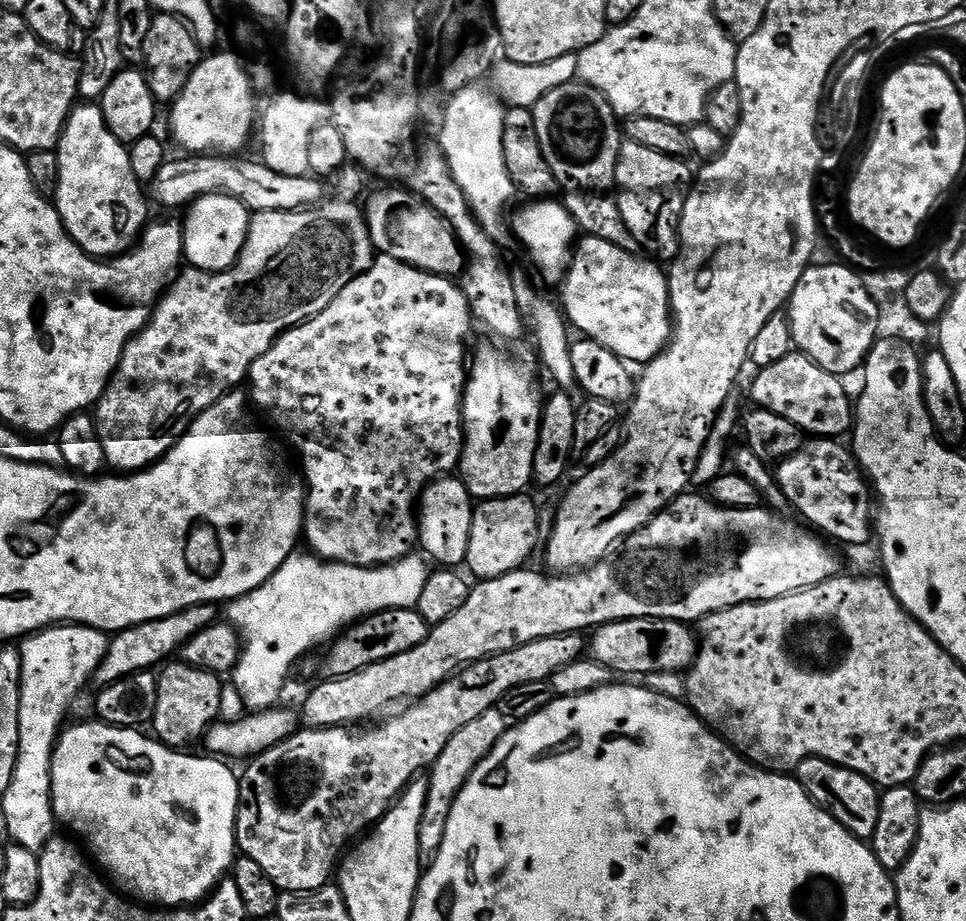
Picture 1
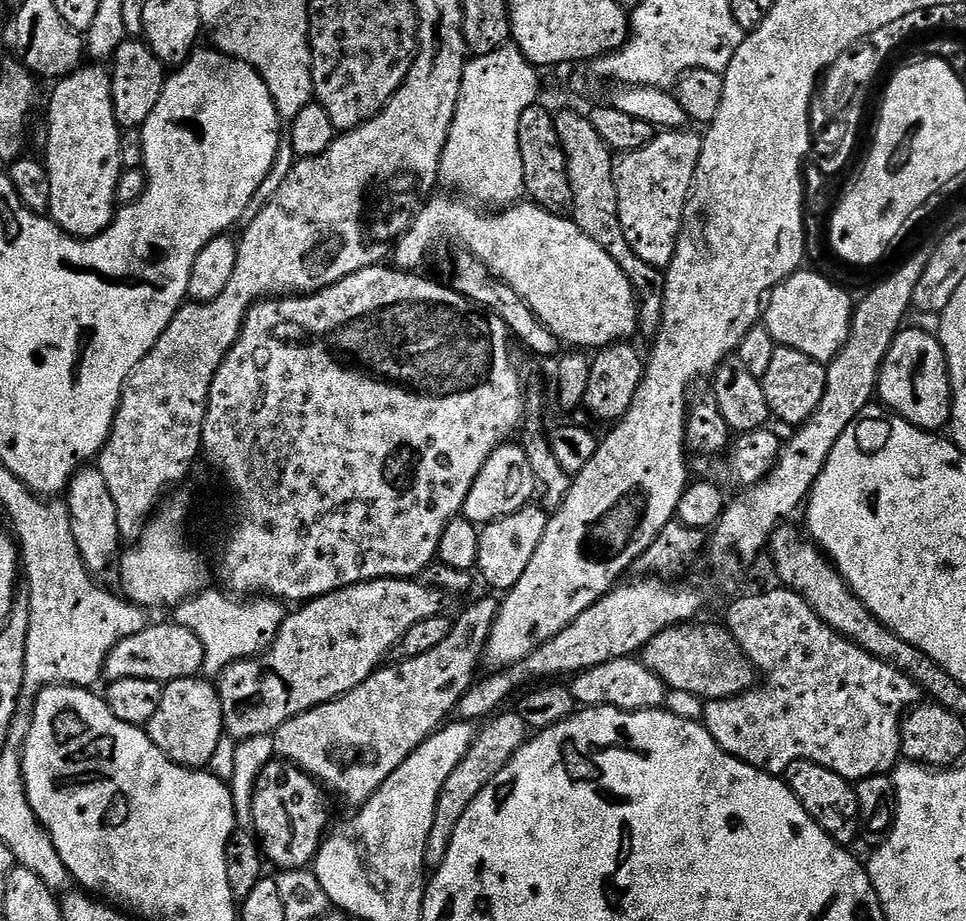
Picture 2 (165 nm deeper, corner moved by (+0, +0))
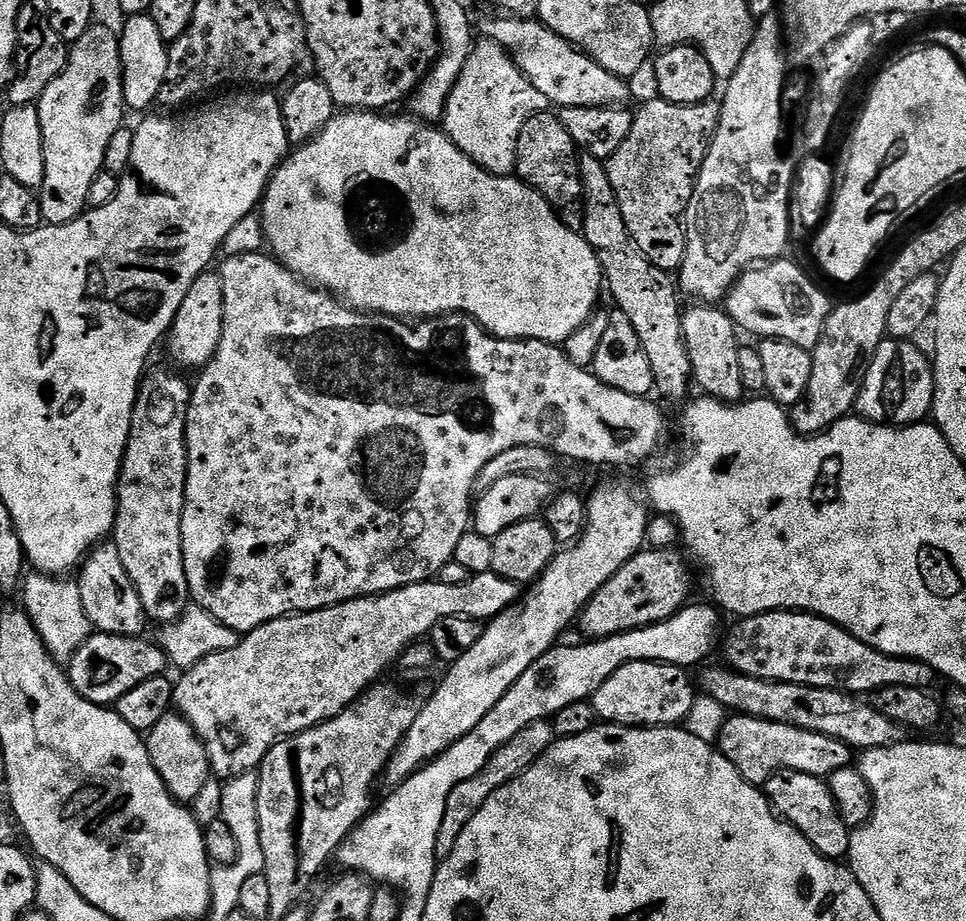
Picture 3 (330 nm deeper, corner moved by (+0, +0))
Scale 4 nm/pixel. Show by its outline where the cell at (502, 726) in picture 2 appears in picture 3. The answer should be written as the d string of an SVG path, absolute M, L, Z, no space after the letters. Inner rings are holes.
M548 720L530 722L526 730L514 734L514 738L506 742L506 746L499 748L490 758L490 762L486 762L486 766L482 766L482 770L474 774L474 778L466 778L466 782L458 782L458 786L450 790L450 798L446 798L446 814L442 814L442 826L438 830L437 861L446 859L450 850L454 850L454 842L458 842L458 834L462 834L462 830L466 830L466 822L470 822L470 818L478 814L482 802L486 802L486 798L490 798L494 790L506 786L506 782L518 778L518 774L522 774L534 761L542 758L542 754L546 754L546 750L555 739L557 737Z

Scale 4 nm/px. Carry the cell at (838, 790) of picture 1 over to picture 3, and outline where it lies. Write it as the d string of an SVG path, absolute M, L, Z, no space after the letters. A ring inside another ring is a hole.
M781 768L762 785L762 791L776 809L777 816L787 824L793 824L804 835L806 842L818 850L818 854L837 862L847 857L852 834L846 822L842 822L842 814L838 812L834 794L830 794L827 779Z

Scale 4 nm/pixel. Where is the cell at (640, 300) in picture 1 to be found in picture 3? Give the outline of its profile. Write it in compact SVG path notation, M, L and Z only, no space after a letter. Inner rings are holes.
M376 110L341 111L322 129L316 139L297 147L277 168L276 175L269 182L262 201L262 227L267 247L269 249L272 247L271 255L301 280L323 291L331 292L357 312L377 312L380 316L397 318L431 318L445 314L459 314L476 320L490 335L503 340L541 340L547 344L563 345L564 340L570 338L570 334L574 334L574 330L578 330L578 326L582 326L592 317L592 313L597 311L599 304L596 303L600 300L600 292L602 296L605 282L604 271L600 268L596 251L585 242L580 232L566 227L557 218L554 209L523 180L513 178L511 175L495 176L493 172L478 167L466 153L458 150L458 146L448 137L447 132L431 123L415 119L408 114L388 115L392 114L381 114ZM364 179L388 184L389 190L396 192L396 216L404 223L399 228L398 225L392 224L391 214L384 212L382 205L370 205L368 252L364 252L363 242L358 237L352 236L352 228L348 225L348 187Z

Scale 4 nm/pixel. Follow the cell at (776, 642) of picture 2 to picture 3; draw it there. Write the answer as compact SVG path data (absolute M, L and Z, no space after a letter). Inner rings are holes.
M739 714L729 715L725 719L718 747L722 755L736 767L738 774L742 774L742 778L757 786L765 784L781 768L826 778L834 774L834 770L849 767L854 760L853 749L841 740L835 740L826 734L807 732L798 726L786 726L782 722L759 720Z

